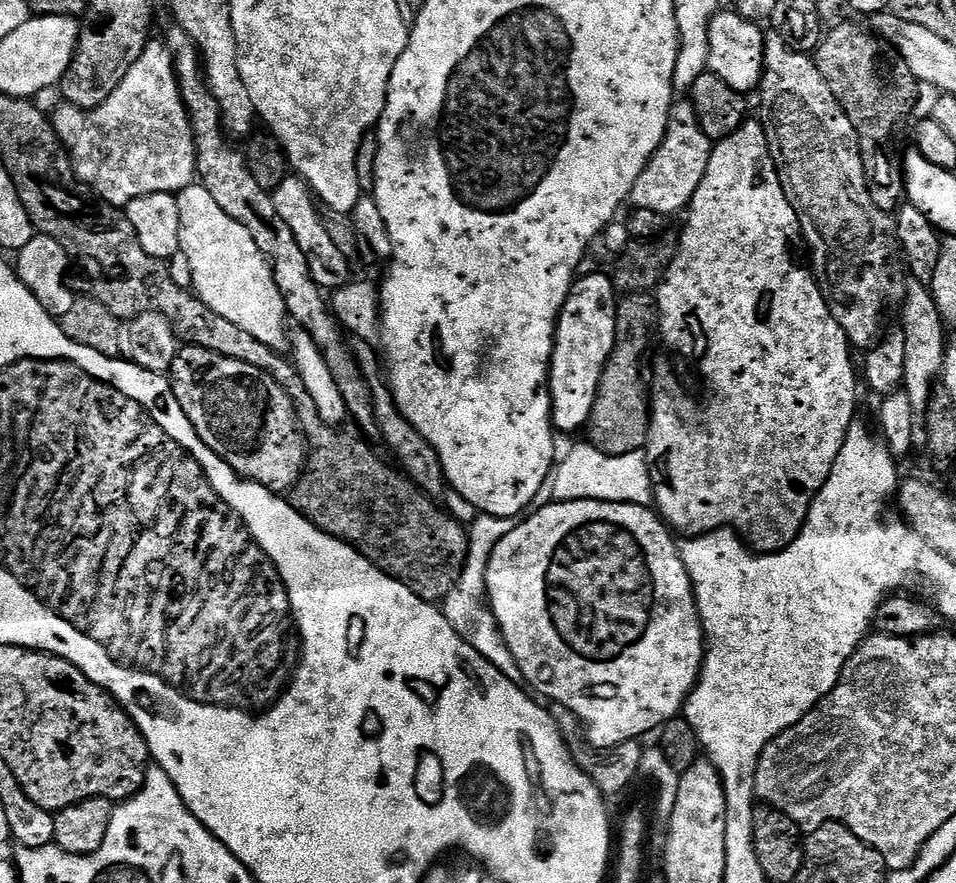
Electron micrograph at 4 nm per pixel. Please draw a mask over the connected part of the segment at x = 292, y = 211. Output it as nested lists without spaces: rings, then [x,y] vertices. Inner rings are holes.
[[[290,174],[272,192],[272,201],[278,214],[282,214],[282,222],[286,222],[294,238],[298,238],[298,246],[302,246],[302,254],[306,254],[306,262],[310,266],[310,274],[314,282],[324,290],[335,290],[349,283],[353,276],[348,269],[348,260],[344,257],[347,256],[345,249],[335,245],[333,239],[327,234],[325,217],[308,183],[299,176]]]

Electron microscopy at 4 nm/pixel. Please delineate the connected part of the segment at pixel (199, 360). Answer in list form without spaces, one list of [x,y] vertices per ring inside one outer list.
[[[205,348],[179,349],[170,371],[172,389],[198,438],[218,454],[242,480],[252,480],[277,494],[291,493],[308,459],[294,402],[262,370]]]

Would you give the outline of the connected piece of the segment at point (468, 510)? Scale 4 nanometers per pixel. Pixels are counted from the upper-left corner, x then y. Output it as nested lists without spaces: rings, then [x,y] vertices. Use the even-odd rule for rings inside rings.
[[[451,490],[445,493],[444,504],[447,511],[457,521],[465,526],[470,526],[468,528],[466,566],[462,570],[454,590],[450,590],[450,594],[442,602],[444,617],[450,622],[450,626],[454,626],[454,630],[458,630],[458,634],[467,644],[474,646],[474,650],[478,650],[478,654],[482,654],[482,658],[486,658],[486,662],[490,662],[495,668],[502,670],[502,674],[512,676],[514,672],[512,655],[508,653],[508,648],[500,633],[500,627],[488,601],[486,570],[490,562],[490,554],[494,554],[494,546],[498,546],[498,542],[502,542],[502,538],[506,538],[506,534],[510,534],[510,530],[516,528],[517,521],[510,516],[480,514],[472,503]],[[475,519],[477,520],[474,521]],[[472,522],[473,524],[471,524]]]

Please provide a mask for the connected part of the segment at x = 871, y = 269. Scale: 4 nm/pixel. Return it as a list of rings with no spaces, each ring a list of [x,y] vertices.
[[[775,34],[769,35],[764,42],[764,76],[760,79],[759,96],[758,119],[764,126],[782,190],[790,206],[794,206],[803,243],[806,248],[808,244],[808,252],[812,255],[810,271],[816,278],[816,285],[824,295],[830,314],[834,314],[838,326],[842,326],[848,335],[849,345],[856,350],[868,350],[881,335],[880,315],[888,300],[888,259],[892,256],[892,244],[894,248],[894,220],[889,213],[878,210],[870,198],[858,134],[837,102],[833,85],[818,70],[815,59],[811,55],[795,52],[781,36]]]

